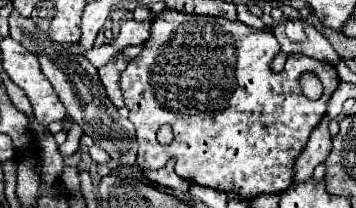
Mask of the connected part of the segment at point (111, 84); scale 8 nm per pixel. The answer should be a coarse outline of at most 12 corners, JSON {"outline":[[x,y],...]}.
{"outline":[[121,53],[99,69],[111,103],[121,109],[123,95],[119,75],[129,59]]}

